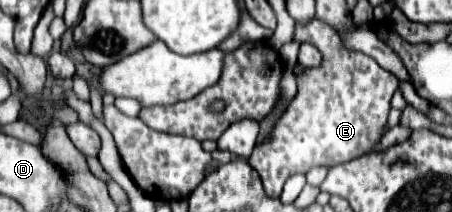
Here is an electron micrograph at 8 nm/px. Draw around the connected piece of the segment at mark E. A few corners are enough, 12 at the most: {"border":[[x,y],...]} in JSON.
{"border":[[313,18],[326,47],[250,166],[268,196],[370,152],[400,80]]}

